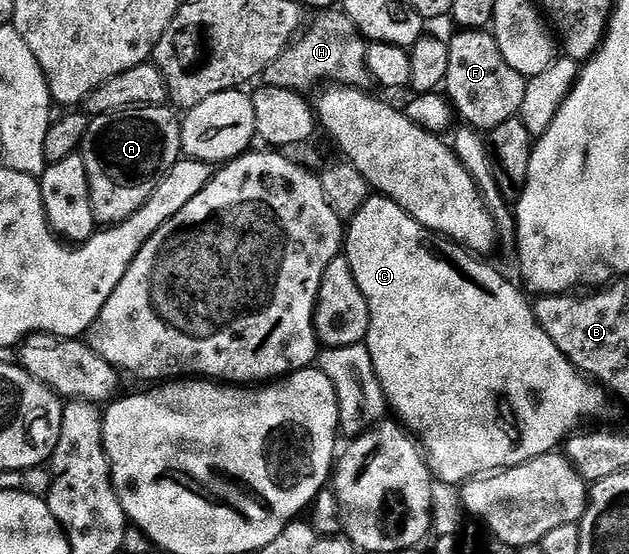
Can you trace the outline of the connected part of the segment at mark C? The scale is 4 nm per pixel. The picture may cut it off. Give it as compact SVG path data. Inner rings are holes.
M379 194L369 195L365 204L352 215L346 224L346 235L342 255L350 262L350 270L354 274L354 282L358 282L358 290L368 303L370 310L370 330L368 331L367 345L370 350L370 358L374 362L374 374L378 374L378 382L384 391L384 398L389 409L392 408L395 419L400 422L422 445L426 453L426 461L429 471L437 481L444 484L459 486L465 480L480 476L484 472L497 472L500 468L513 468L522 462L530 462L530 458L538 458L547 452L557 451L569 436L577 431L579 424L600 416L608 408L610 396L599 384L593 382L583 372L579 372L554 346L554 341L536 317L536 309L533 301L527 300L498 269L492 264L487 264L487 259L473 254L466 248L447 239L437 238L428 229L423 228L402 206L395 204L393 200ZM505 400L516 424L499 424L500 403Z

